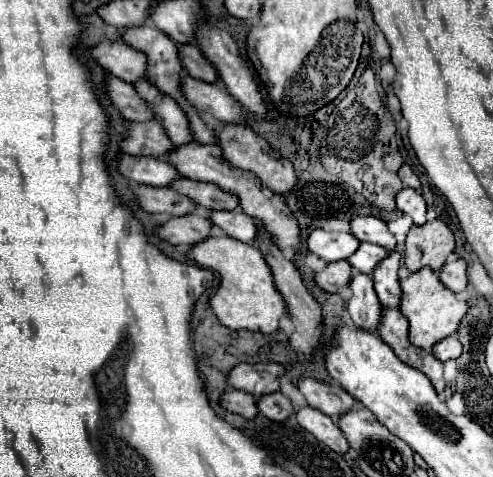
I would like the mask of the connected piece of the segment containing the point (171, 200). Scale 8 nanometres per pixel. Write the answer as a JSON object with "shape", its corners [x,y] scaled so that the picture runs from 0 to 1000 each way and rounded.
{"shape":[[[268,390],[268,403],[276,411],[276,423],[280,432],[292,440],[292,444],[304,444],[304,449],[345,449],[345,453],[373,453],[381,444],[394,444],[398,440],[398,428],[345,398],[345,394],[316,394],[316,390]]]}

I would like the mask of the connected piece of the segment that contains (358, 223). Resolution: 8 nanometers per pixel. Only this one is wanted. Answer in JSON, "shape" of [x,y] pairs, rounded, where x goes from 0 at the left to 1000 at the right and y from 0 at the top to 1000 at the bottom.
{"shape":[[[718,453],[718,457],[710,457],[710,491],[722,495],[730,507],[767,512],[783,524],[803,520],[803,503],[787,486],[783,465],[775,465],[771,457],[759,457],[759,453]]]}

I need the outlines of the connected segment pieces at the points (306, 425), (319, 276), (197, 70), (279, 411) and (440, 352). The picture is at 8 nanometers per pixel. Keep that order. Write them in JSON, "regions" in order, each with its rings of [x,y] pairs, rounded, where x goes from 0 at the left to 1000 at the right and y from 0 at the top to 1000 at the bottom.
{"regions":[[[[613,851],[613,855],[604,855],[600,876],[604,876],[604,889],[621,906],[641,914],[649,927],[657,927],[682,952],[702,952],[706,927],[702,927],[698,910],[682,893],[682,885],[673,876],[665,876],[657,864],[649,864],[649,860],[633,855],[633,851]]],[[[686,545],[665,553],[653,570],[641,570],[637,591],[649,608],[665,616],[682,616],[694,600],[706,595],[710,579],[714,579],[714,558],[702,545]]],[[[361,92],[365,105],[365,130],[373,130],[373,147],[402,168],[414,172],[438,172],[438,147],[414,126],[410,109],[389,92]]],[[[568,822],[527,830],[519,839],[519,851],[523,851],[527,868],[535,868],[544,881],[556,881],[556,885],[572,885],[588,868],[596,868],[596,855],[592,855],[588,839],[580,830],[572,830]]],[[[917,700],[901,713],[892,713],[888,721],[880,721],[876,730],[876,742],[892,755],[892,759],[905,759],[913,751],[929,751],[937,742],[937,721],[929,717],[929,709]]]]}

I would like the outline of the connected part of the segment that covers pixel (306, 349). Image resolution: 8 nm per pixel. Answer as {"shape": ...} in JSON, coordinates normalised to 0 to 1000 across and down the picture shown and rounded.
{"shape":[[[527,478],[527,491],[519,495],[519,507],[511,507],[511,512],[535,532],[535,545],[544,549],[544,558],[548,558],[548,566],[552,566],[552,574],[556,574],[556,600],[560,600],[560,608],[572,616],[572,625],[576,625],[576,633],[580,633],[584,662],[588,662],[588,671],[592,671],[592,679],[596,679],[596,696],[592,696],[592,704],[588,704],[592,730],[604,734],[604,738],[617,738],[621,751],[629,751],[629,742],[633,742],[633,734],[641,730],[641,721],[645,721],[645,713],[649,713],[649,700],[653,700],[653,692],[649,692],[649,675],[653,675],[649,637],[645,637],[645,633],[625,616],[625,608],[617,604],[613,583],[609,583],[609,570],[604,570],[604,562],[596,558],[596,549],[584,545],[584,541],[572,532],[572,524],[560,516],[560,507],[552,507],[552,491],[544,491],[535,478]]]}

